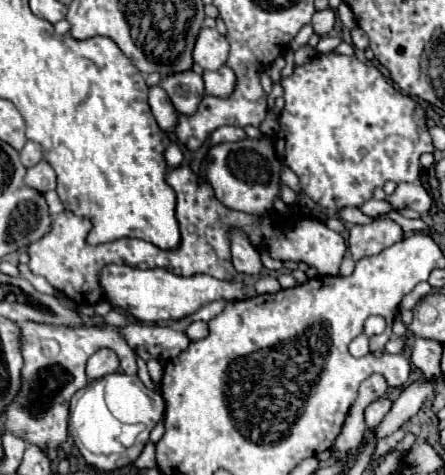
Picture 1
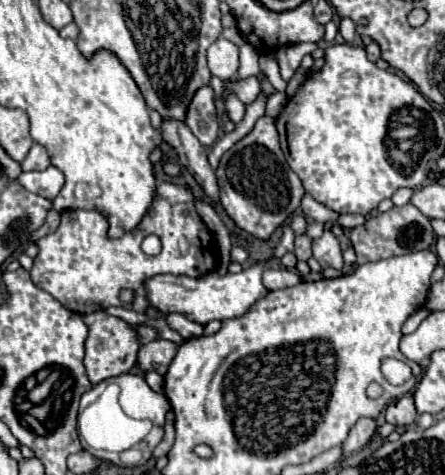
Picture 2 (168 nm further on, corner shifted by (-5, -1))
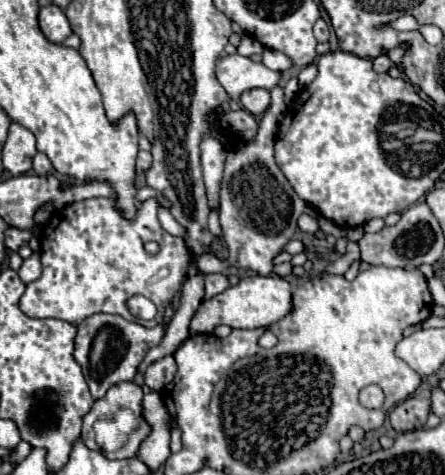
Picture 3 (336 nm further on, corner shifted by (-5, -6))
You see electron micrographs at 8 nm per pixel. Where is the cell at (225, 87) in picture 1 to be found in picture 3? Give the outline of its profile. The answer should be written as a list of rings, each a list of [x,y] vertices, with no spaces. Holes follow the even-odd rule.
[[[254,88],[250,92],[244,92],[240,102],[250,114],[264,114],[270,106],[270,92],[266,92],[262,88]]]

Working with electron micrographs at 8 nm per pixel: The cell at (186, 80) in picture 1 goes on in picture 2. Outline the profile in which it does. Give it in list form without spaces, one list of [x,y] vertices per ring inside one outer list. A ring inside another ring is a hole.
[[[204,85],[194,93],[186,111],[186,123],[204,147],[212,145],[218,139],[220,125],[216,121],[214,91],[210,85]]]

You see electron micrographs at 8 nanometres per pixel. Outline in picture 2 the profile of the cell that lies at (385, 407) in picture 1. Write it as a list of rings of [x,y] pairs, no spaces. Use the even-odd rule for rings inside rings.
[[[404,395],[400,399],[394,399],[386,407],[386,421],[396,423],[396,425],[410,425],[416,421],[416,411],[414,411],[414,399],[412,395]]]

